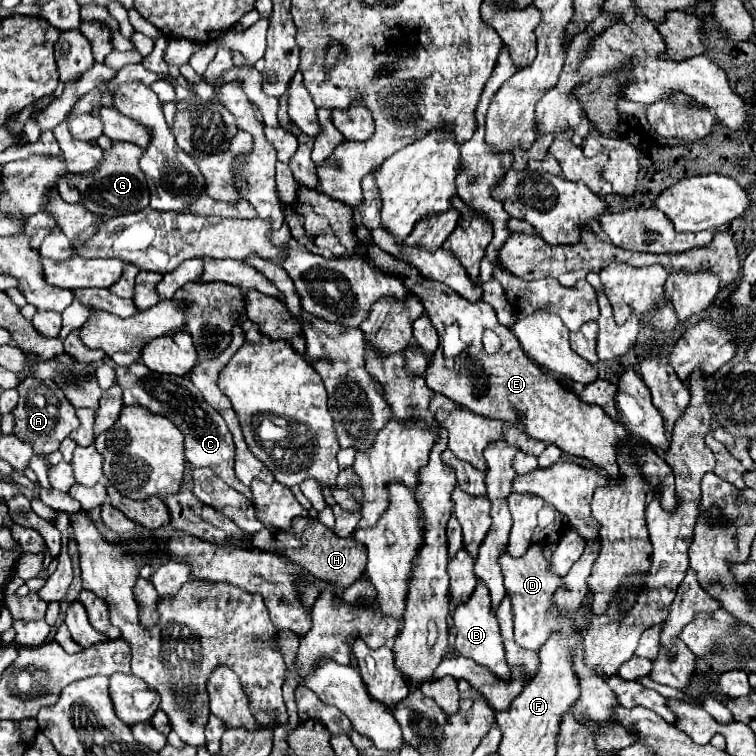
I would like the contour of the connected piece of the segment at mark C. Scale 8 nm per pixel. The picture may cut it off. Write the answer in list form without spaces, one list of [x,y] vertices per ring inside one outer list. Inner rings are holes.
[[[104,361],[116,371],[116,381],[122,387],[122,399],[124,405],[140,403],[142,407],[148,407],[156,411],[158,415],[168,417],[184,435],[184,449],[186,449],[186,459],[192,463],[192,467],[210,467],[222,481],[226,481],[232,489],[240,491],[248,499],[252,499],[250,487],[242,485],[236,475],[234,475],[234,441],[232,433],[226,427],[224,419],[220,413],[212,411],[212,407],[204,401],[200,391],[196,391],[194,383],[188,377],[178,377],[178,375],[160,375],[156,371],[148,371],[144,363],[132,363],[126,367],[120,367],[112,361]]]

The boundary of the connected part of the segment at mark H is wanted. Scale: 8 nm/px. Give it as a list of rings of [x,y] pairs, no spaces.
[[[296,517],[292,519],[292,525],[288,531],[280,531],[278,537],[272,537],[268,533],[268,529],[254,533],[250,537],[250,543],[246,543],[246,549],[250,551],[280,551],[284,553],[288,559],[292,559],[296,565],[302,565],[312,577],[328,581],[336,587],[350,587],[358,577],[364,575],[366,571],[366,555],[364,555],[364,545],[354,541],[354,539],[338,539],[334,535],[332,529],[328,529],[326,525],[322,525],[318,519],[314,517]]]

